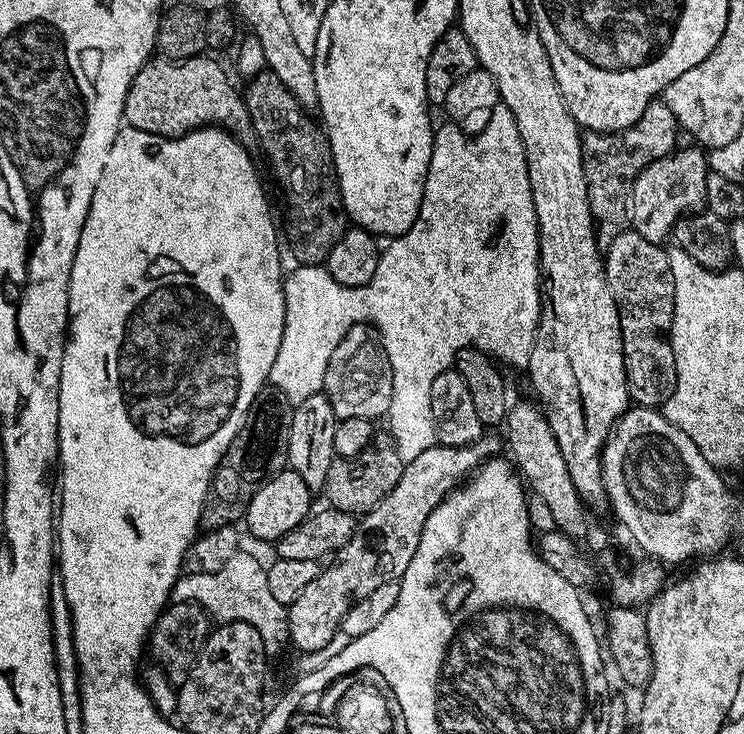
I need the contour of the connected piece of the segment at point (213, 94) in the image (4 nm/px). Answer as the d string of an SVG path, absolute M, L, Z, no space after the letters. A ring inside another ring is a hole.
M208 54L185 60L153 58L132 79L126 94L124 124L130 128L154 132L157 136L186 136L205 126L223 128L237 138L252 132L252 119L245 97L236 93L230 77Z

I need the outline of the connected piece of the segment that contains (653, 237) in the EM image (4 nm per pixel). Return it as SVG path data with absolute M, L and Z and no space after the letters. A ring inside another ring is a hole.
M691 147L678 148L670 155L656 159L645 166L632 183L629 221L633 231L648 242L661 245L681 216L694 214L706 206L706 178L710 174L707 153L701 147Z

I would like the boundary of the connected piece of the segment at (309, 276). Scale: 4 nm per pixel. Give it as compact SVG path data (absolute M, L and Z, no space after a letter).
M502 102L497 104L488 113L488 121L479 132L469 138L457 125L448 122L445 128L437 127L432 138L432 153L430 154L430 166L426 174L424 183L424 193L422 194L422 206L418 210L418 218L410 230L406 230L401 236L389 239L386 247L380 253L378 270L374 278L366 286L357 288L347 288L338 282L334 282L332 275L328 273L327 267L315 264L305 264L293 267L293 272L289 271L284 277L284 301L286 302L286 318L284 319L284 329L282 330L282 346L278 346L278 358L274 358L272 374L270 377L271 387L282 390L286 398L294 402L299 402L317 395L323 389L326 366L330 362L330 354L342 342L342 338L356 324L371 324L372 327L380 331L384 342L384 349L390 358L390 366L394 374L394 394L392 395L392 432L390 439L395 444L400 457L405 462L418 458L422 450L430 450L436 443L436 431L432 421L432 411L430 410L430 386L438 374L449 371L456 363L456 355L463 348L478 348L482 352L497 361L505 360L508 364L520 370L527 369L532 351L536 345L536 331L540 325L540 309L542 307L542 281L540 279L540 227L536 221L536 207L532 201L532 191L528 181L528 163L524 157L524 147L522 138L518 134L518 122L514 122L514 114Z

